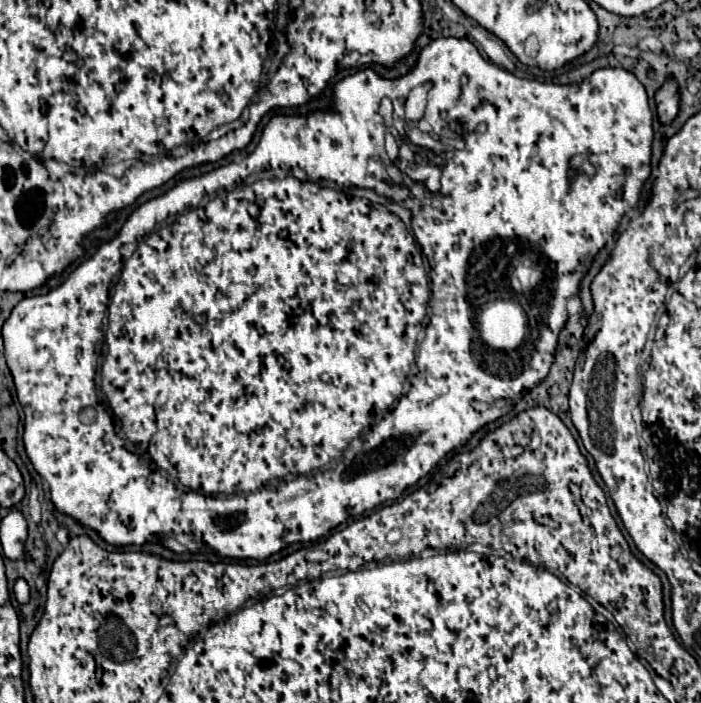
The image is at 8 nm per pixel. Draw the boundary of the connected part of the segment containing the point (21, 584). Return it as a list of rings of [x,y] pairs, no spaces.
[[[18,579],[14,583],[14,595],[16,595],[18,603],[28,603],[28,599],[30,599],[30,587],[28,587],[28,583],[24,579]]]

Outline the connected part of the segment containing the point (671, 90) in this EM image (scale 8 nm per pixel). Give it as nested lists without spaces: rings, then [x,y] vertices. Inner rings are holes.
[[[668,81],[658,93],[656,93],[656,107],[662,123],[670,123],[678,113],[678,85],[674,81]]]

